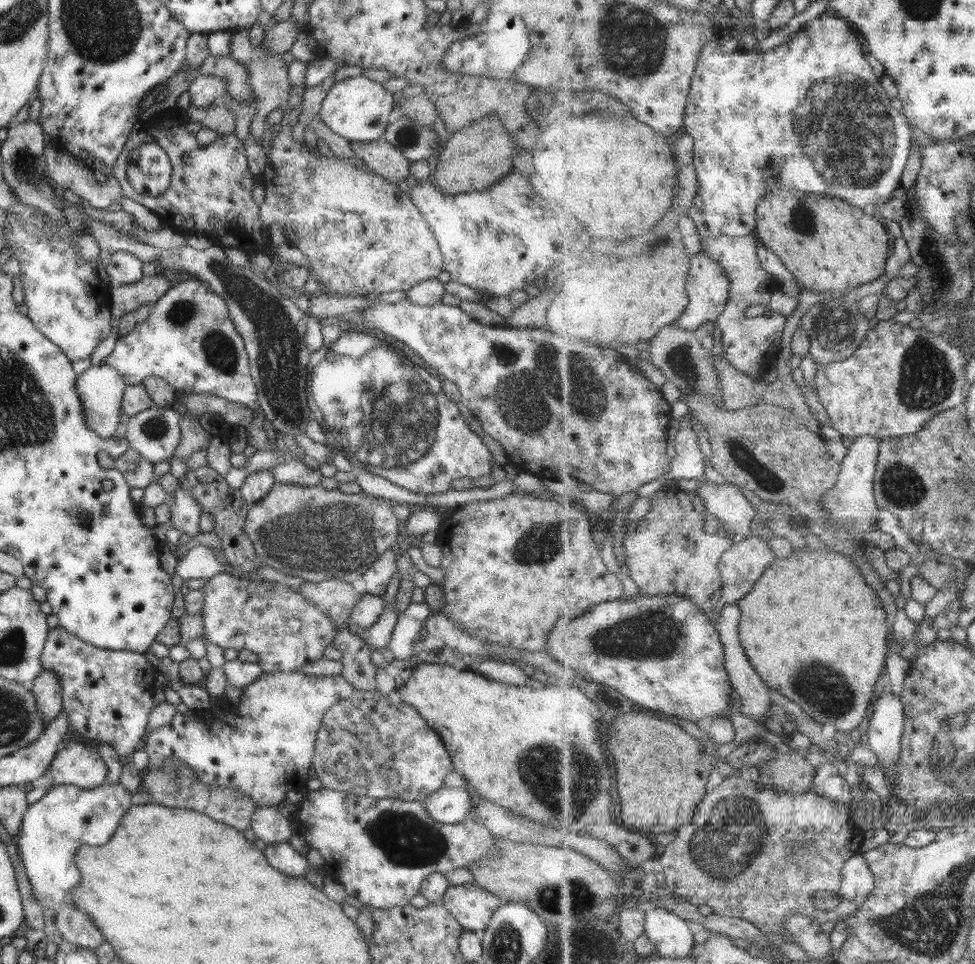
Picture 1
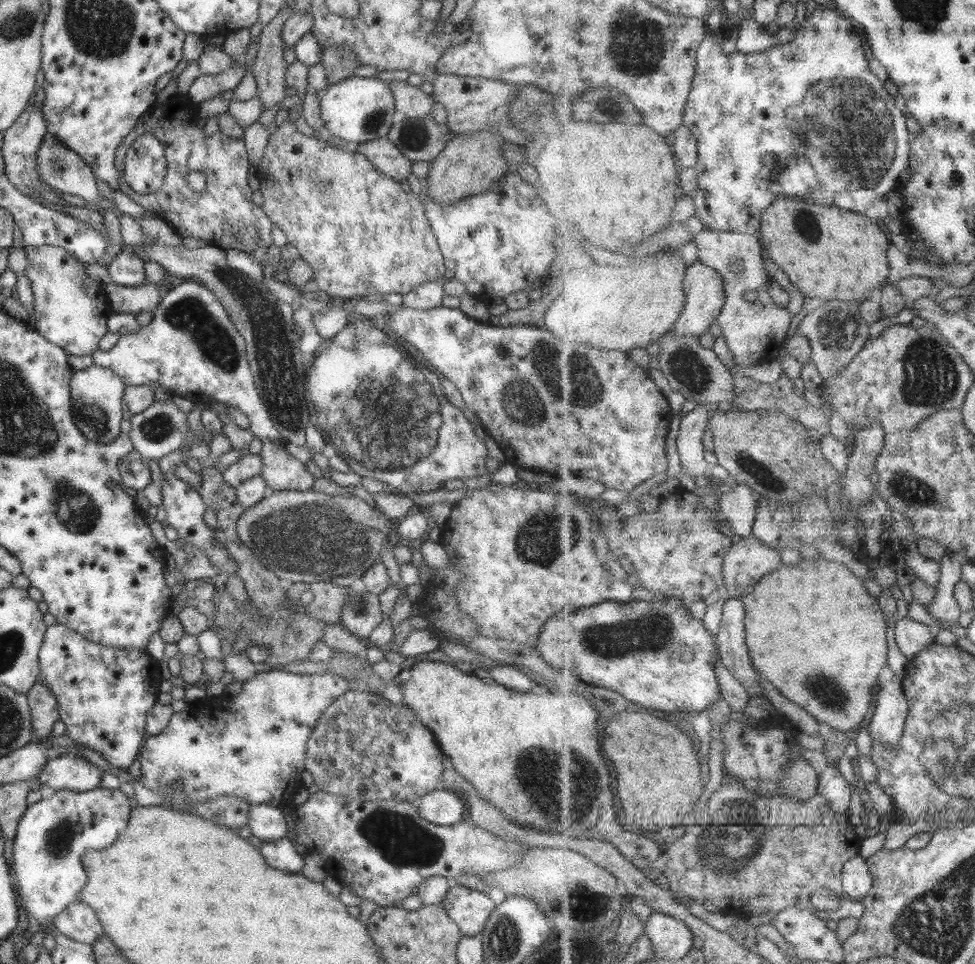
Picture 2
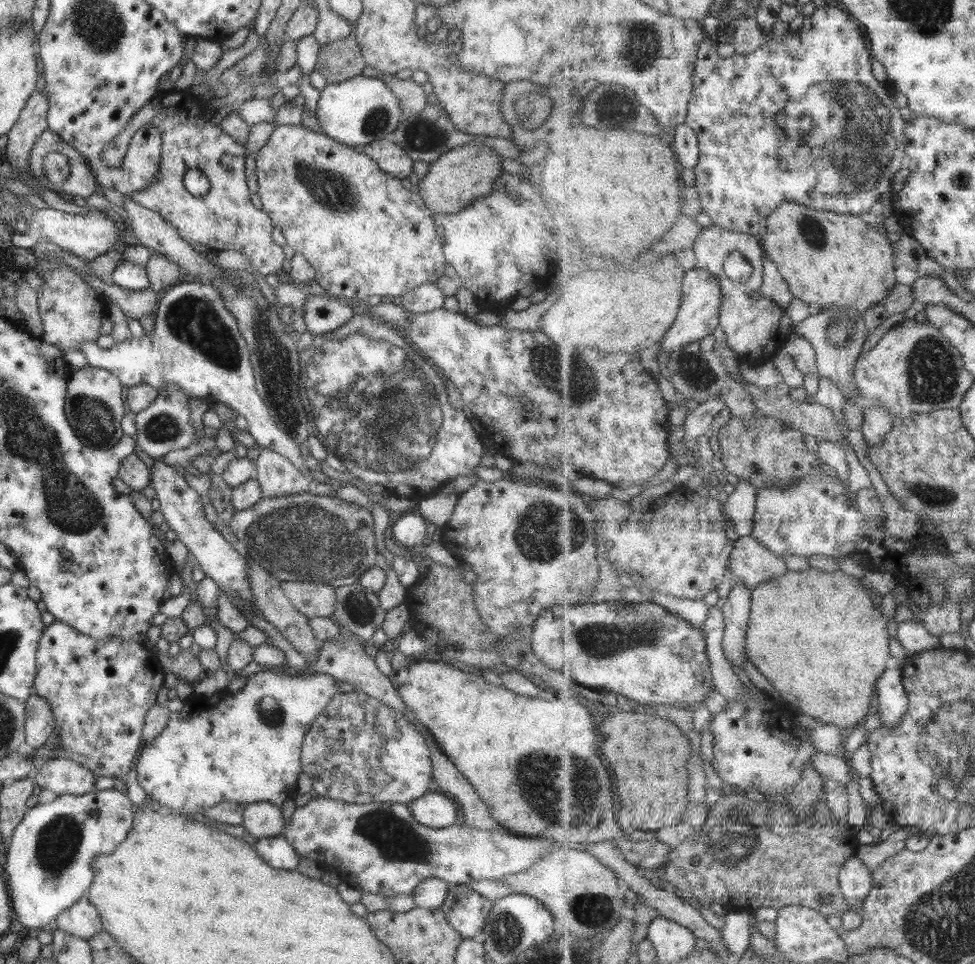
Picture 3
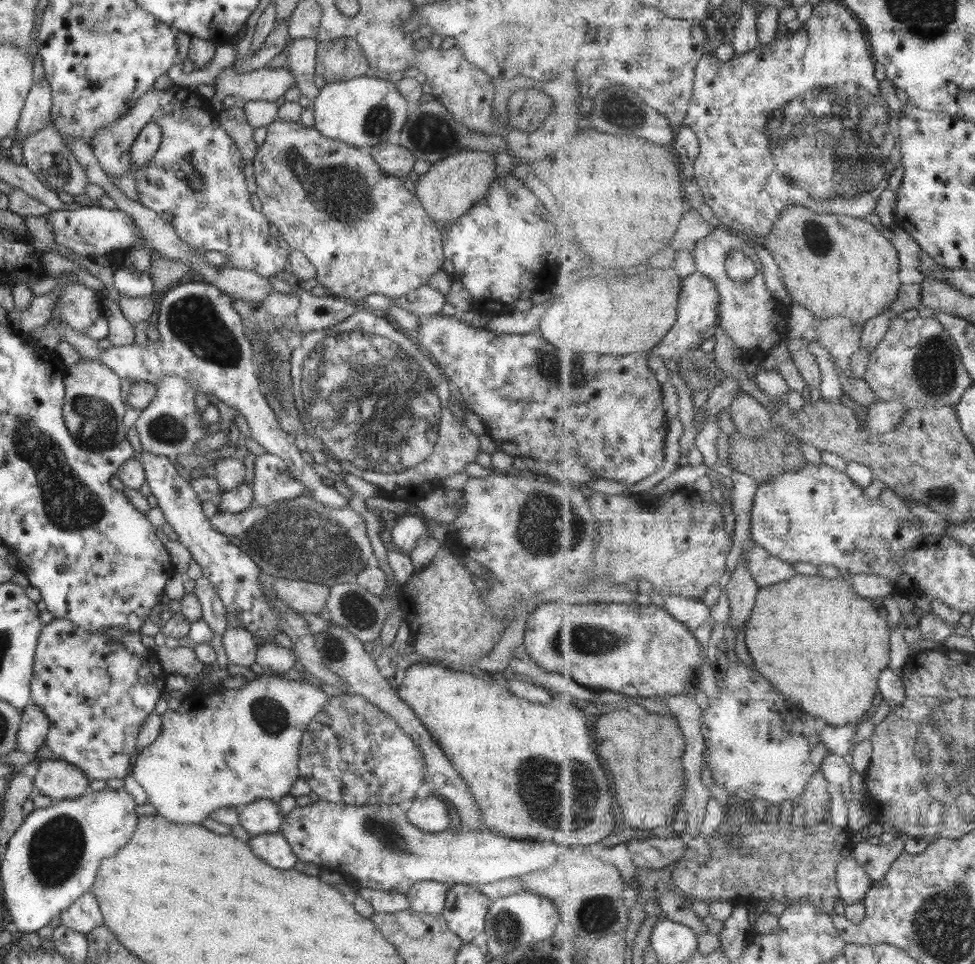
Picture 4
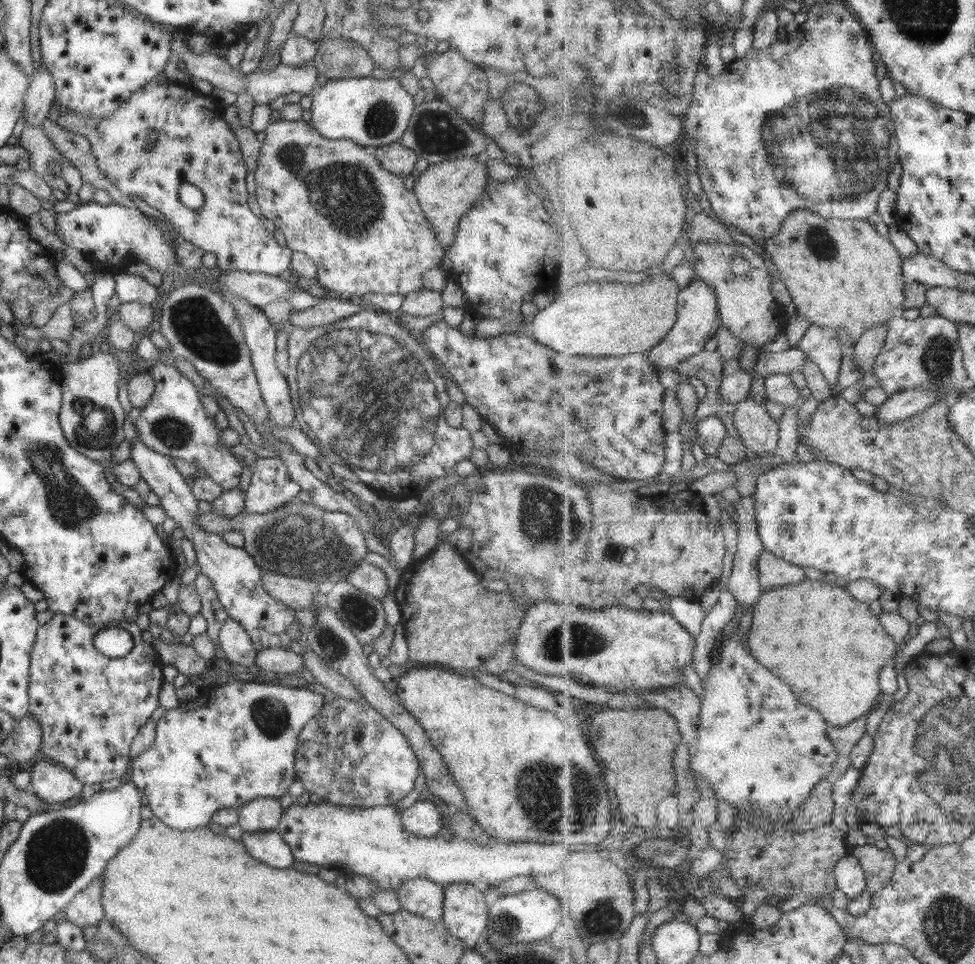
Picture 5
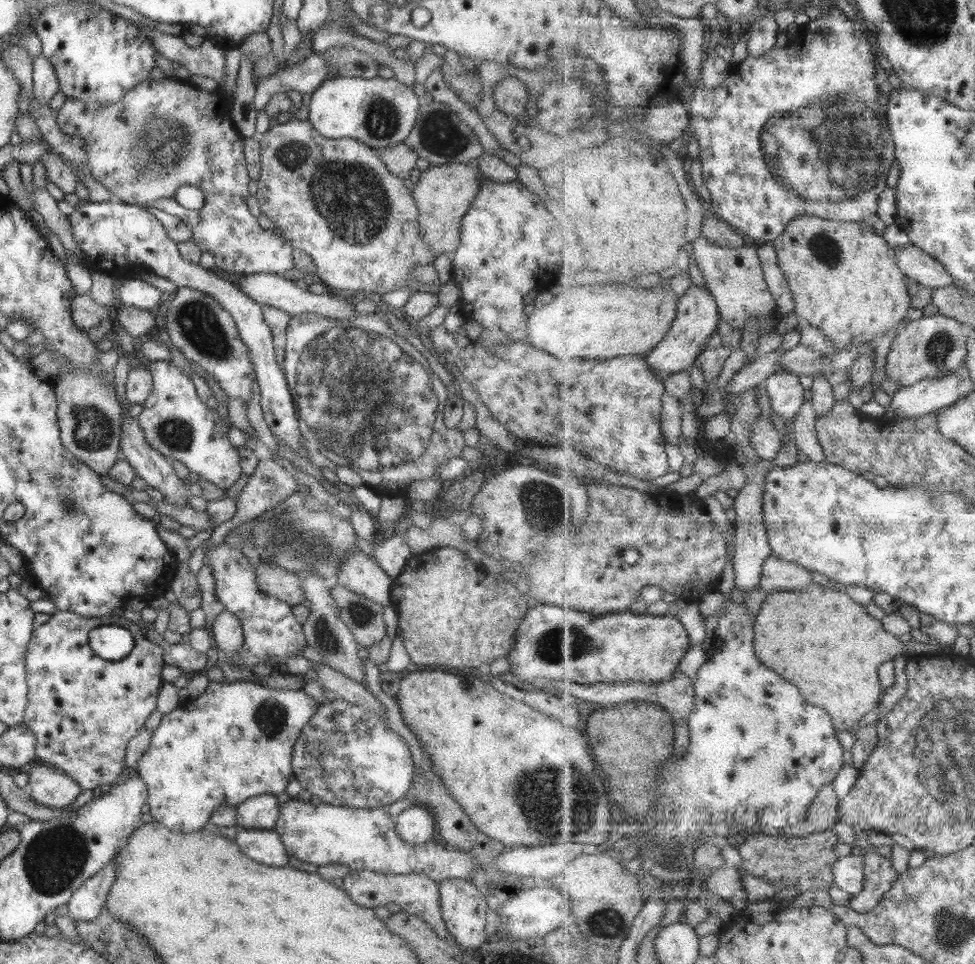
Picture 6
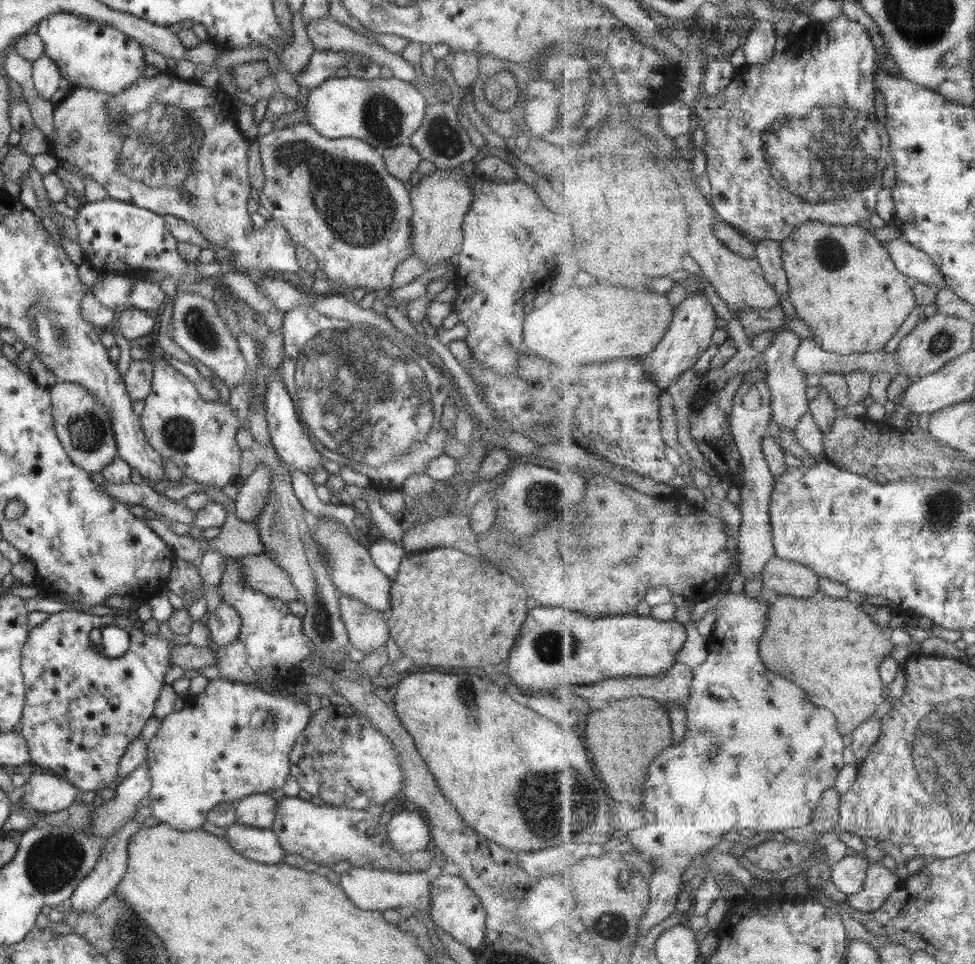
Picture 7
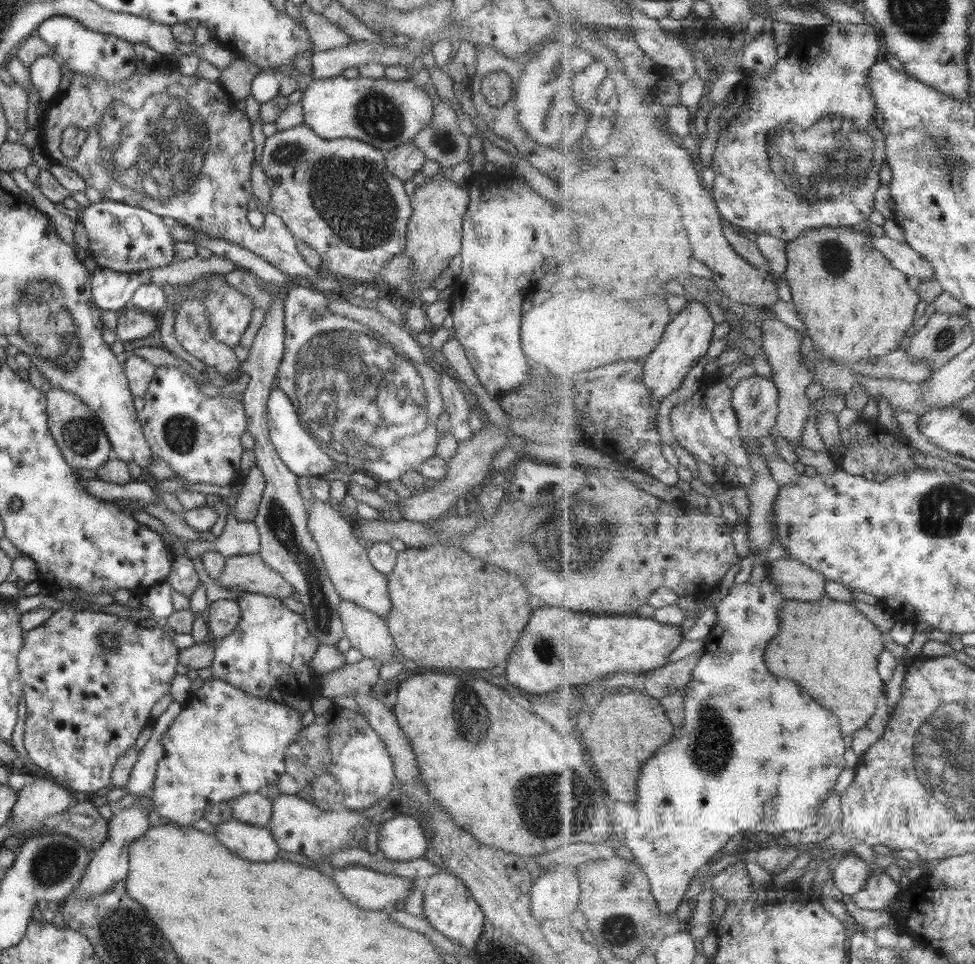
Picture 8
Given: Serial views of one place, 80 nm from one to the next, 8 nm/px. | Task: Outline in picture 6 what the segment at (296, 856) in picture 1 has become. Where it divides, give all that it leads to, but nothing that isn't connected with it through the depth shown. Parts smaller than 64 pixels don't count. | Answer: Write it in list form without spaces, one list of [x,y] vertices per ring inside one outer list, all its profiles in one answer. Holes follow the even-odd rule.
[[[236,825],[235,827],[237,833],[232,842],[243,855],[273,868],[287,866],[287,851],[275,831],[251,830]]]

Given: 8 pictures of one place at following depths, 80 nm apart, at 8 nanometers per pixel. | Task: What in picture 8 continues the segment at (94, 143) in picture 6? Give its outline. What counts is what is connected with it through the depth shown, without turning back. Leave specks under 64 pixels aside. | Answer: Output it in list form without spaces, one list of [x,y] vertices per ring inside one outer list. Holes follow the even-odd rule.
[[[163,58],[158,63],[155,63],[155,66],[146,75],[141,76],[141,74],[134,73],[129,79],[123,81],[123,83],[117,83],[117,85],[107,85],[103,82],[93,81],[89,77],[85,77],[85,75],[73,74],[70,79],[69,88],[61,93],[61,100],[59,102],[51,102],[53,106],[47,108],[44,120],[39,120],[36,125],[39,128],[39,147],[51,158],[54,164],[66,166],[73,170],[73,172],[76,172],[85,181],[86,186],[97,189],[102,194],[103,199],[142,208],[157,216],[166,218],[167,221],[202,231],[211,238],[223,238],[223,240],[227,240],[231,244],[237,244],[241,248],[247,248],[249,252],[253,252],[255,256],[263,257],[263,260],[266,260],[267,264],[274,265],[275,268],[279,269],[279,272],[282,272],[288,277],[300,276],[308,278],[312,282],[317,278],[319,268],[312,268],[303,262],[302,256],[296,250],[296,240],[291,236],[289,229],[283,224],[279,216],[266,210],[263,225],[257,230],[247,223],[247,219],[245,219],[247,200],[253,198],[250,185],[250,168],[254,161],[254,144],[250,136],[251,126],[245,115],[245,111],[239,111],[235,108],[235,100],[230,97],[229,91],[221,87],[219,83],[211,83],[210,81],[197,78],[195,75],[183,76],[179,74],[174,64],[174,59]],[[68,126],[76,126],[77,129],[81,129],[87,133],[85,142],[83,142],[83,145],[79,148],[79,152],[77,152],[74,158],[65,157],[59,150],[61,133]]]

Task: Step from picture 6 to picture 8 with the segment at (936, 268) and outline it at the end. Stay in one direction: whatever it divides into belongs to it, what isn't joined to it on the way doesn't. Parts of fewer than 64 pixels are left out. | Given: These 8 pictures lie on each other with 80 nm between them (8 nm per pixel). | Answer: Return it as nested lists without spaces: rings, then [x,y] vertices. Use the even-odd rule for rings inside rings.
[[[872,236],[876,249],[879,249],[905,276],[916,276],[921,281],[936,279],[931,263],[917,252],[907,241],[893,240],[889,236]]]

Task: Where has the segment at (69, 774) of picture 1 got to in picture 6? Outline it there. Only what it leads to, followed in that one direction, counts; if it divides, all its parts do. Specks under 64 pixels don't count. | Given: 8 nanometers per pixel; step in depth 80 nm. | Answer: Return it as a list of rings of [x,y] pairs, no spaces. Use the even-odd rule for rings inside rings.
[[[41,764],[30,769],[25,789],[36,803],[58,810],[72,803],[81,791],[65,773]]]

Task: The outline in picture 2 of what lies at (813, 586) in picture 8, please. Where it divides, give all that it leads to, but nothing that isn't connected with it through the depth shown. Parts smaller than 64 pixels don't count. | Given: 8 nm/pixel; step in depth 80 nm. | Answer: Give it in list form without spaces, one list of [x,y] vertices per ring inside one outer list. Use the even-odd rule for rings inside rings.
[[[753,534],[743,537],[725,558],[723,600],[751,594],[759,580],[782,564],[782,554],[778,550],[769,548]]]

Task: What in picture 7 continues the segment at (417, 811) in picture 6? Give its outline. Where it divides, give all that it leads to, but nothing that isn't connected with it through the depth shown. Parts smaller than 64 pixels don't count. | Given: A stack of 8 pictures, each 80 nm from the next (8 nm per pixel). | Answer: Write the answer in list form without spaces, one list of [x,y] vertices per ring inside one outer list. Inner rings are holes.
[[[403,810],[386,824],[387,838],[394,851],[410,853],[429,844],[429,829],[419,810]]]

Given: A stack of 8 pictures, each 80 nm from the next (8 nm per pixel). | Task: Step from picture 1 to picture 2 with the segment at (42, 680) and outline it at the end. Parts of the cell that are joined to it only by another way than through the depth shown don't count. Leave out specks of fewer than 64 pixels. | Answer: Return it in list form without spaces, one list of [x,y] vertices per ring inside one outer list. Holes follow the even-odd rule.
[[[39,681],[31,685],[26,697],[31,715],[33,741],[40,741],[50,733],[51,726],[58,720],[56,698],[51,689]]]

